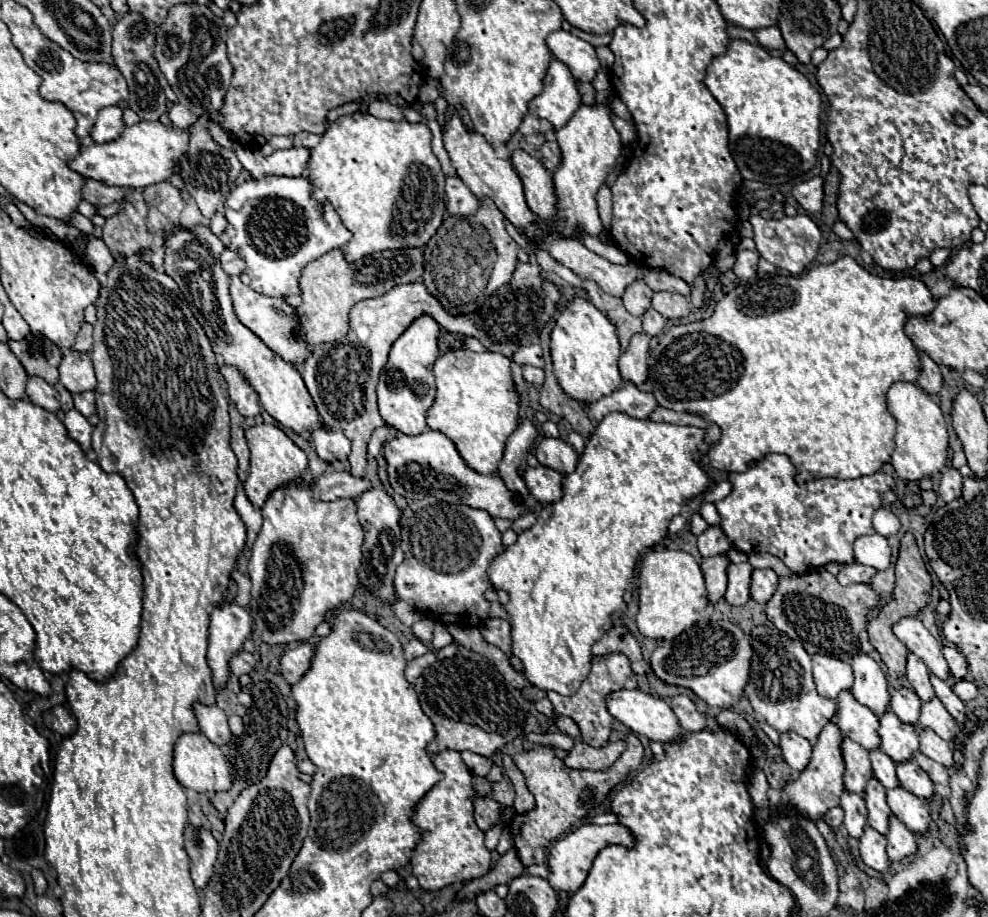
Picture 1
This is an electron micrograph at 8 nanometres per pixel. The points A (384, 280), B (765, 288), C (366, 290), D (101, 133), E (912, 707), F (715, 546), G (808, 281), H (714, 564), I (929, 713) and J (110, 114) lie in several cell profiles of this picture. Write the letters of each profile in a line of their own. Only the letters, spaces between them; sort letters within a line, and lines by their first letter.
A C
B G
D J
E
F
H
I

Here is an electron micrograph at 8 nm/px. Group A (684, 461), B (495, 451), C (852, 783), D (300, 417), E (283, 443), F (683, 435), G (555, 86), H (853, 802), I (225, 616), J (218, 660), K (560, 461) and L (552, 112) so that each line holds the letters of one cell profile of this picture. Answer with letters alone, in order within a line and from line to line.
A F
B
C
D
E
G L
H
I J
K

